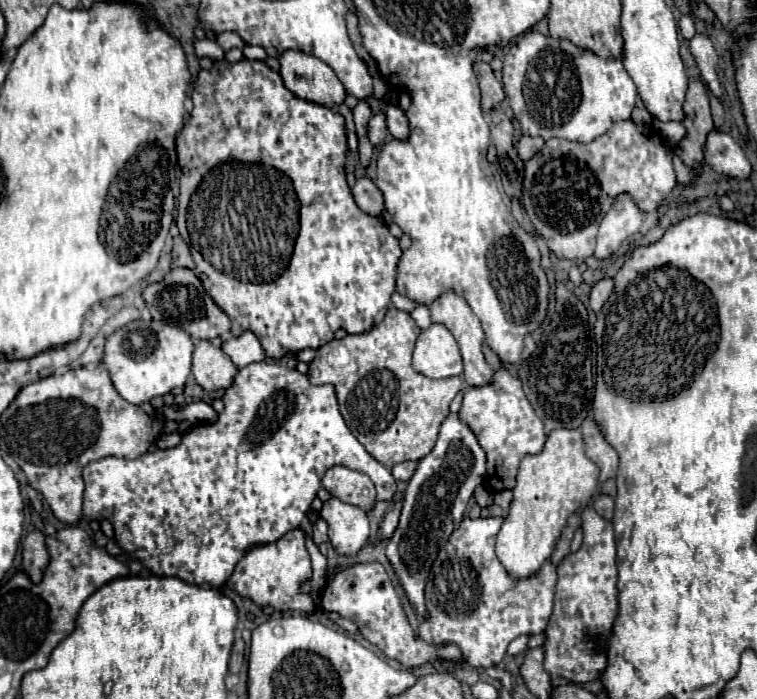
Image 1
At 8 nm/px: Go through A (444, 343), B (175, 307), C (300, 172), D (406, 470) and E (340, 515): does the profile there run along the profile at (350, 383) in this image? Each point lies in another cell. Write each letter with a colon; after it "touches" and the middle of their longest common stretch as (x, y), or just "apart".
A: touches (422, 373)
B: apart
C: touches (372, 326)
D: touches (403, 461)
E: apart

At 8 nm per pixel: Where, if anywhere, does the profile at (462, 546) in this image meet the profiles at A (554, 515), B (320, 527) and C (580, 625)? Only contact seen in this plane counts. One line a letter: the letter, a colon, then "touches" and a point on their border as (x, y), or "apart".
A: touches (502, 563)
B: apart
C: touches (553, 598)

